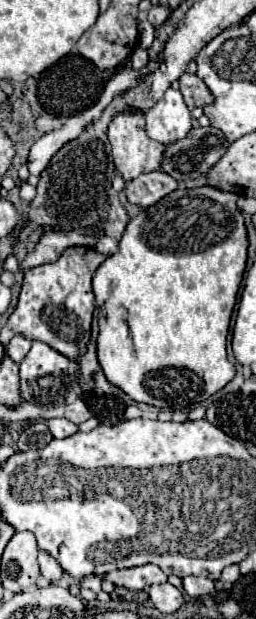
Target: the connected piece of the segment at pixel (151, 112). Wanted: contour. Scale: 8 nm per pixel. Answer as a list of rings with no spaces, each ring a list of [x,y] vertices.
[[[168,89],[164,97],[144,113],[146,135],[158,143],[174,143],[188,135],[192,127],[190,111],[182,99],[182,93]]]

